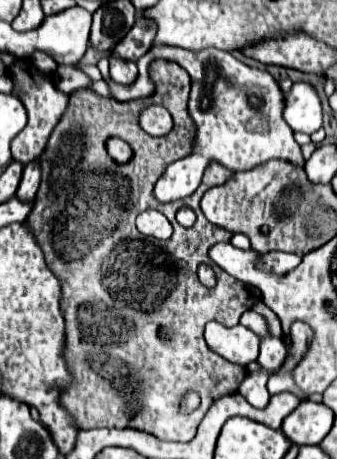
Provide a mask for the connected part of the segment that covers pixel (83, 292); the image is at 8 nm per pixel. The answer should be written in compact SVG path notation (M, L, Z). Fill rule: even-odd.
M157 60L157 62L153 62L151 66L149 66L149 78L155 82L155 92L151 94L151 96L147 96L147 98L137 98L137 100L129 100L129 102L117 102L117 100L113 100L113 98L103 98L103 96L97 96L95 92L91 92L91 90L87 90L87 88L81 88L81 90L75 90L75 92L71 92L69 94L69 106L67 106L67 110L63 112L63 118L59 120L59 124L55 126L55 130L51 132L51 138L47 140L47 146L45 146L45 150L43 150L43 154L41 154L41 186L39 186L39 190L37 190L37 196L35 196L35 202L33 202L33 210L31 210L31 214L27 216L27 222L23 222L25 226L31 226L31 232L35 232L35 240L39 242L39 246L41 246L41 250L43 250L43 256L45 256L45 262L47 262L47 266L51 266L51 272L59 278L59 282L63 284L63 318L65 318L65 330L67 330L67 366L69 366L69 370L71 370L71 376L73 376L73 382L71 382L71 386L67 386L67 390L61 390L61 400L59 400L59 404L67 410L67 414L71 414L71 418L73 418L73 422L75 422L75 426L79 426L79 430L89 430L89 428L135 428L135 430L143 430L143 432L149 432L149 434L153 434L153 436L157 436L159 440L171 440L171 442L189 442L193 436L195 436L195 432L197 432L197 426L199 426L199 422L203 420L203 416L205 416L205 412L207 412L207 408L219 398L219 396L223 396L223 394L233 394L233 392L237 392L237 386L241 384L241 380L243 380L243 376L247 374L247 370L243 368L243 366L239 366L239 364L231 364L231 362L227 362L227 360L223 360L221 356L217 356L215 352L211 352L209 350L209 346L205 344L205 342L201 342L201 338L203 338L203 328L205 328L205 324L207 322L211 322L211 320L215 320L215 322L219 322L219 324L223 324L223 326L235 326L235 324L239 324L239 318L241 318L241 314L249 308L249 306L253 306L253 302L257 302L259 298L261 298L261 294L259 294L259 290L253 290L253 288L247 288L245 284L241 284L241 282L237 282L233 276L229 276L225 270L221 270L219 266L211 266L213 262L211 262L211 258L207 256L207 250L215 244L215 242L229 242L231 240L231 232L227 232L227 230L221 230L219 226L213 226L211 222L207 222L207 218L205 218L203 212L200 208L200 201L203 197L203 192L207 190L207 188L211 188L211 186L215 186L215 184L223 184L225 180L229 180L231 176L233 176L233 172L231 170L227 170L227 168L223 168L223 166L219 166L219 164L211 164L207 170L205 170L205 176L203 176L203 182L201 182L201 186L195 190L195 194L191 194L191 196L187 196L187 198L183 198L183 200L179 200L177 204L159 204L157 200L155 200L155 196L153 196L153 186L155 186L155 182L157 182L157 178L165 172L165 168L167 168L167 164L171 164L171 162L175 162L175 160L179 160L179 158L183 158L185 154L189 154L189 150L191 150L191 136L193 136L193 132L195 132L195 126L193 126L193 122L191 122L191 118L189 118L189 114L187 114L187 98L189 98L189 86L191 86L191 80L189 80L189 74L179 66L179 64L173 64L173 62L167 62L167 60ZM149 104L161 104L163 108L167 108L169 110L169 114L171 114L171 118L173 118L173 130L169 132L169 134L165 134L165 136L149 136L149 134L145 134L141 128L139 128L139 124L137 124L137 116L139 116L139 112L145 108L145 106L149 106ZM111 136L119 136L119 138L123 138L131 148L133 148L133 158L131 158L131 162L127 162L127 164L117 164L117 162L113 162L109 156L107 156L107 152L105 152L105 140L107 138L111 138ZM183 206L189 206L191 210L195 210L195 214L197 214L197 222L195 222L195 226L191 226L191 228L183 228L177 220L175 220L175 214L177 214L177 210L179 208L183 208ZM147 208L155 208L155 210L159 210L161 214L165 214L167 218L169 218L169 222L173 224L173 238L169 238L169 240L151 240L151 238L147 238L147 236L141 236L141 232L135 228L135 216L139 214L139 212L143 212L143 210L147 210ZM143 250L153 250L153 252L149 252L149 254L153 254L153 258L159 258L159 260L127 260L127 258L131 258L131 254L133 256L137 256L137 254L145 254ZM201 264L207 264L207 266L211 266L213 268L213 272L215 272L215 276L217 276L217 284L213 286L213 288L207 288L207 286L203 286L201 282L199 282L199 278L197 278L197 268L201 266ZM163 334L169 334L169 338L165 340L163 338ZM187 390L195 390L199 396L201 396L201 406L195 410L195 412L191 412L191 414L181 414L179 412L179 400L181 400L181 396L187 392Z

